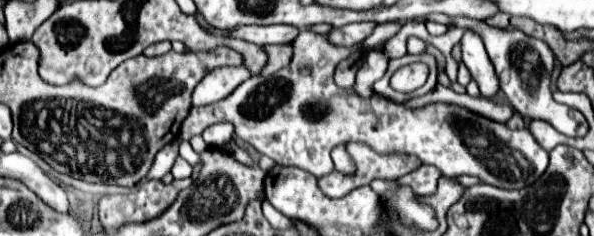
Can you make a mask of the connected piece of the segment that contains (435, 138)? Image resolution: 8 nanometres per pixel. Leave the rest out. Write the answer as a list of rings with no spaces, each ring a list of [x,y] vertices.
[[[303,29],[297,39],[293,41],[293,61],[289,67],[283,67],[271,77],[255,75],[241,83],[227,99],[203,107],[193,107],[187,119],[181,125],[181,139],[189,141],[195,135],[201,135],[209,125],[231,121],[235,125],[237,137],[245,143],[253,145],[259,153],[269,155],[279,165],[293,165],[313,173],[315,177],[323,177],[329,173],[329,153],[333,147],[349,141],[363,141],[371,145],[377,153],[409,153],[417,155],[423,163],[435,165],[447,177],[459,175],[473,175],[483,183],[501,187],[501,189],[523,189],[533,185],[547,169],[549,153],[533,139],[529,129],[511,131],[503,123],[495,123],[473,111],[449,105],[449,103],[431,103],[421,109],[407,109],[403,105],[395,105],[381,97],[361,99],[353,93],[353,89],[341,89],[333,81],[333,71],[338,63],[347,59],[349,55],[358,52],[363,47],[362,43],[353,47],[333,47],[327,35],[317,35],[309,29]]]

